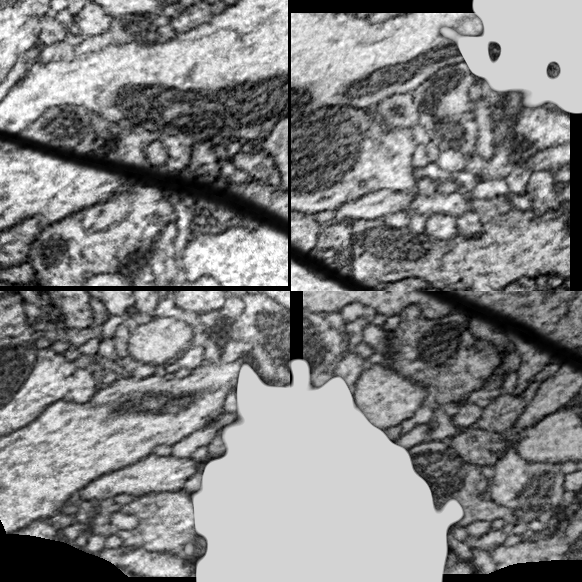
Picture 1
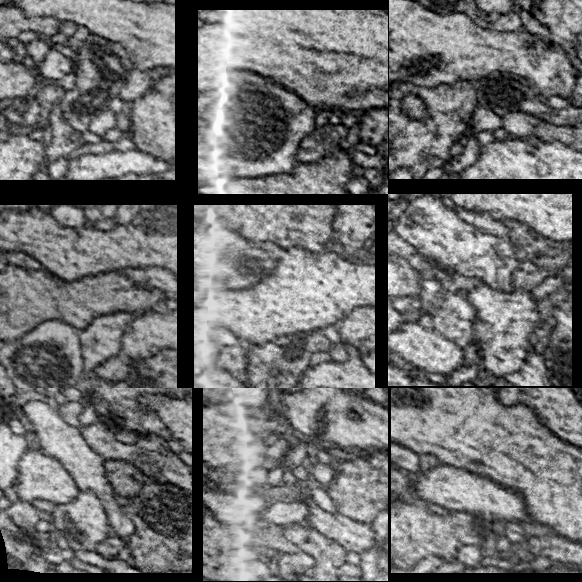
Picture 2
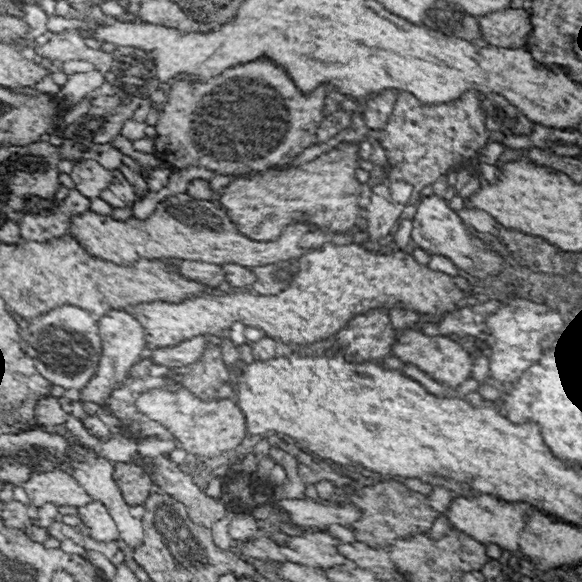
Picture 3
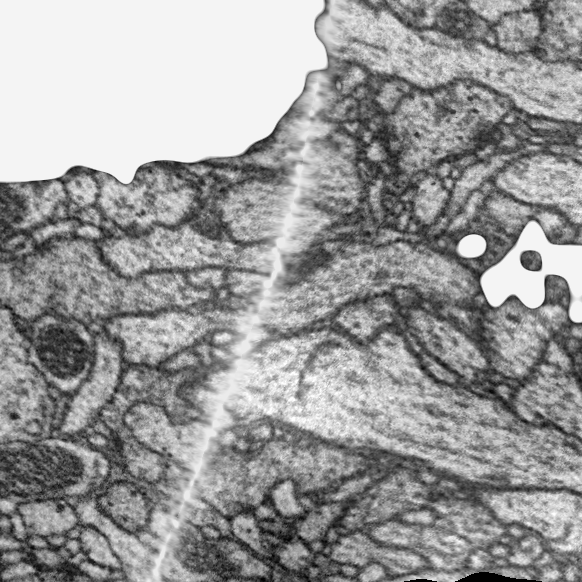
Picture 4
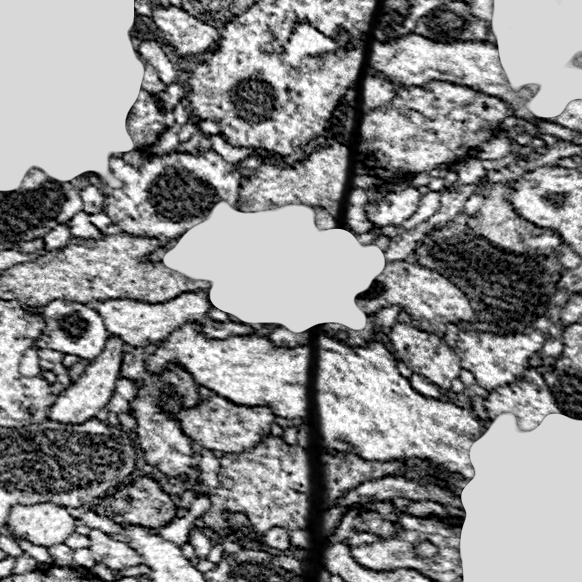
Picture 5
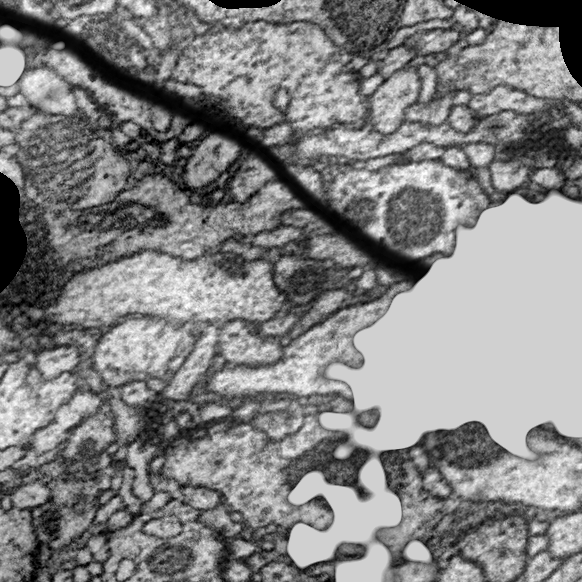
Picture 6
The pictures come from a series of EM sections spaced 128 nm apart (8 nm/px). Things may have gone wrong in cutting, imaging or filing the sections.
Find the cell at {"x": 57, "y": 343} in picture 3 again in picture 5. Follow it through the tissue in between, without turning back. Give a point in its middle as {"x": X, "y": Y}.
{"x": 72, "y": 328}

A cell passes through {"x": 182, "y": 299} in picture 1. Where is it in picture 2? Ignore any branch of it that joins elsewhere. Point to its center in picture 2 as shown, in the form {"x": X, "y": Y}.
{"x": 367, "y": 329}

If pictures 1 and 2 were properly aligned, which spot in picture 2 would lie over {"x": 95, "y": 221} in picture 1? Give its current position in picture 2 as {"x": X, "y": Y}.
{"x": 469, "y": 230}

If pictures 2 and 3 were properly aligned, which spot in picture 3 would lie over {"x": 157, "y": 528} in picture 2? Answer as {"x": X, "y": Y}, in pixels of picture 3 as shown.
{"x": 155, "y": 526}

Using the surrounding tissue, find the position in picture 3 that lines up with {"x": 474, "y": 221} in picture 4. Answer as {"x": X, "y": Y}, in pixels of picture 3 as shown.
{"x": 471, "y": 244}

